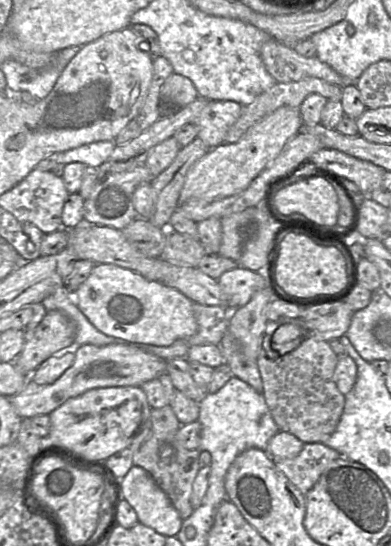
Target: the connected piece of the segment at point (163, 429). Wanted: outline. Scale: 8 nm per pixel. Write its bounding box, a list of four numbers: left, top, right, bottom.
[130,405,200,520]

